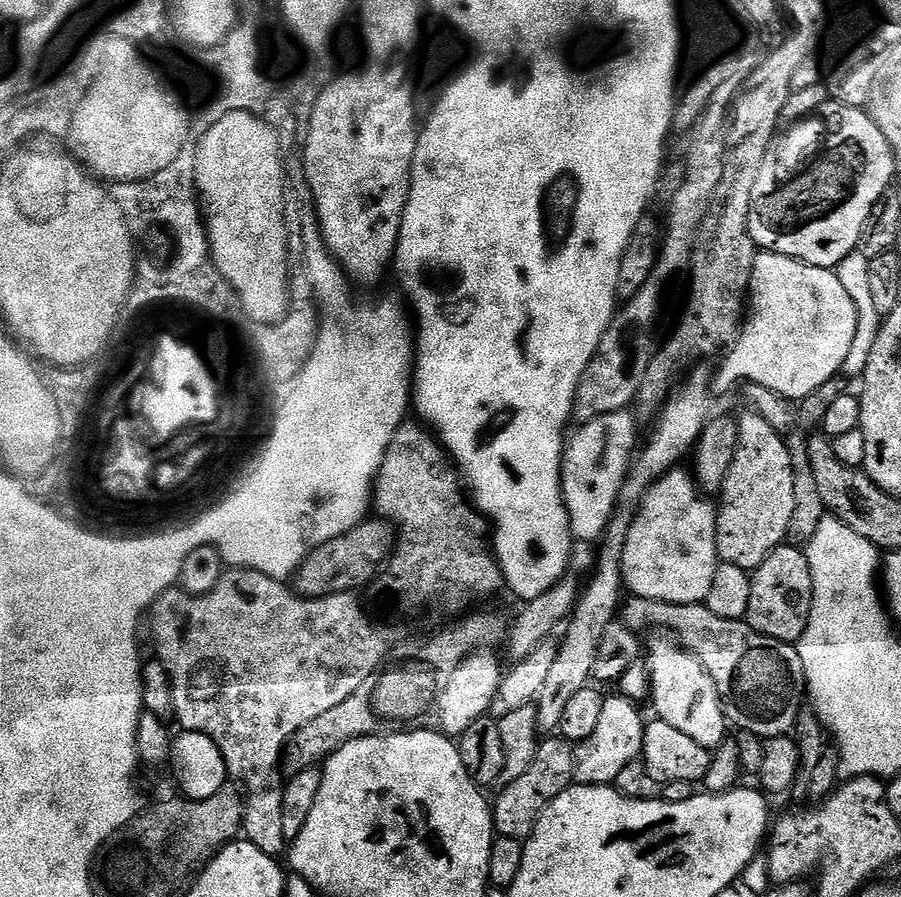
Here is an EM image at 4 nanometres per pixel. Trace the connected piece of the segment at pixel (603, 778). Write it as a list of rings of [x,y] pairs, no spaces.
[[[623,694],[609,695],[602,706],[598,726],[590,738],[579,741],[576,749],[576,784],[615,785],[618,774],[626,766],[641,759],[644,750],[646,719],[639,712],[637,701]]]

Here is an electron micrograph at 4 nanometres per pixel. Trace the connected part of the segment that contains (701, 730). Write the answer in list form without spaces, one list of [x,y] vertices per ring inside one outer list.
[[[675,639],[656,640],[646,648],[646,667],[652,677],[650,704],[656,707],[655,715],[670,722],[682,734],[694,738],[698,746],[714,750],[729,735],[729,721],[718,694],[714,678],[704,668],[704,663],[692,652],[680,647]]]

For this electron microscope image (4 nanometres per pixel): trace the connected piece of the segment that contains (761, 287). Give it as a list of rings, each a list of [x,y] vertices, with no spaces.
[[[757,251],[754,270],[750,278],[750,286],[748,287],[746,319],[743,321],[740,334],[736,338],[736,343],[731,345],[730,351],[723,357],[723,360],[725,360],[724,365],[720,368],[720,384],[724,388],[732,388],[736,383],[739,385],[741,382],[751,382],[758,386],[766,386],[770,390],[774,390],[778,394],[790,398],[793,402],[804,400],[811,392],[818,390],[818,386],[822,386],[822,382],[833,379],[843,369],[846,362],[846,354],[850,354],[850,342],[854,342],[855,329],[856,307],[850,298],[850,294],[846,294],[846,286],[842,286],[842,282],[836,277],[833,269],[815,268],[809,264],[804,264],[801,260],[795,260],[777,252]]]

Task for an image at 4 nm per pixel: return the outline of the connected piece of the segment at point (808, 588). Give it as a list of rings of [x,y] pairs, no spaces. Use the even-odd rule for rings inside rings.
[[[781,546],[751,573],[750,606],[746,623],[758,634],[778,642],[796,644],[808,625],[812,609],[812,575],[807,555],[801,549]]]

